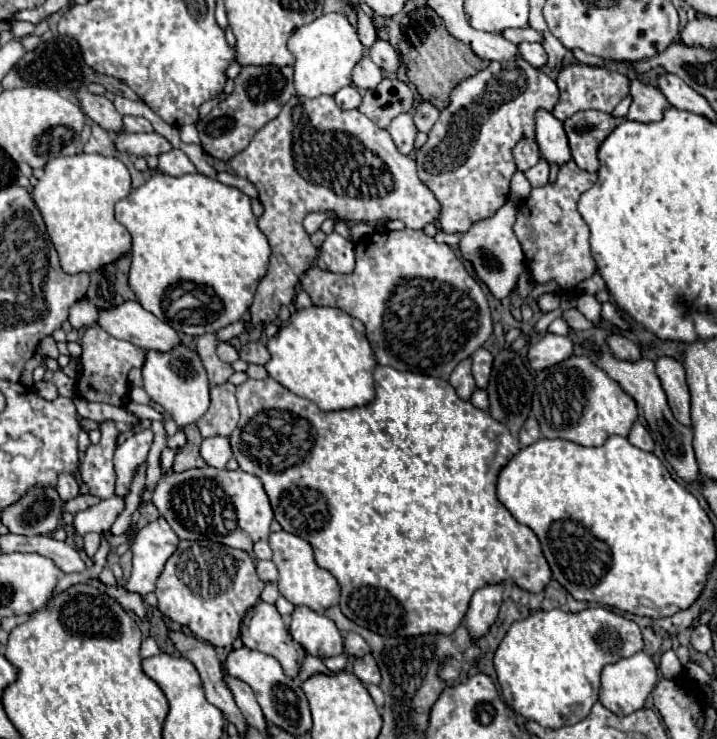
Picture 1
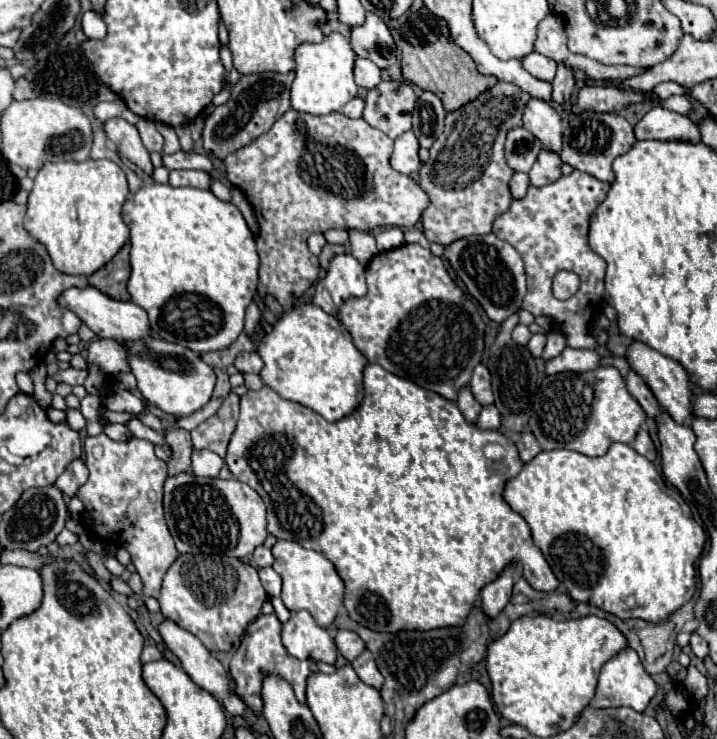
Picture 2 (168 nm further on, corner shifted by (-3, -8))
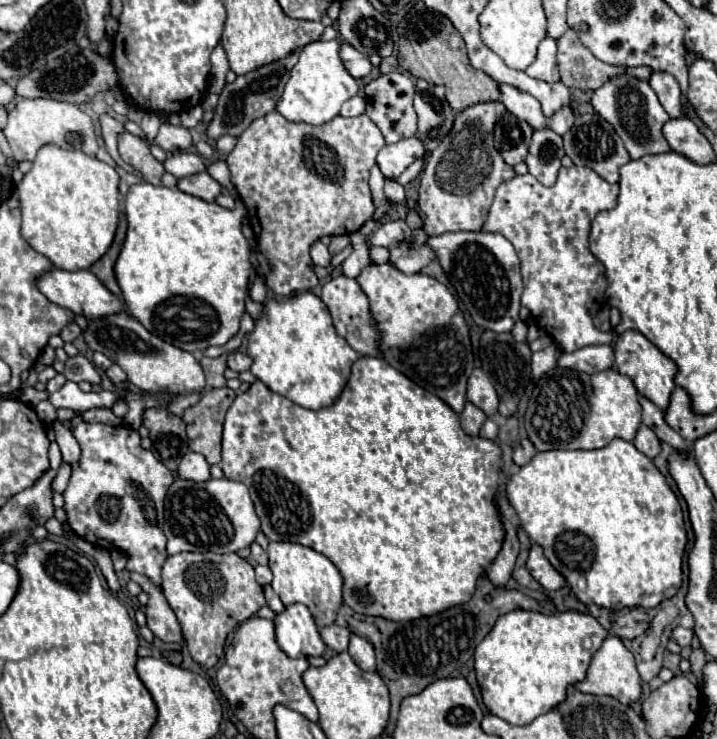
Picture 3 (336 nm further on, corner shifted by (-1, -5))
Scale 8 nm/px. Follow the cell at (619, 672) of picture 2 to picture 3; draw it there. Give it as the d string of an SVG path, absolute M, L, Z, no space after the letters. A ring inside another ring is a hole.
M607 636L601 644L601 648L591 656L585 680L577 682L575 688L579 692L587 694L607 694L617 698L621 704L631 704L641 696L641 678L635 668L635 658L633 654L623 646L623 642L617 636Z

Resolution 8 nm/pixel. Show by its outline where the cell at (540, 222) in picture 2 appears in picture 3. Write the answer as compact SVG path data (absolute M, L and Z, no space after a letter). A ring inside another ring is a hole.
M579 166L561 168L557 182L549 188L543 186L531 174L515 176L513 180L507 180L497 188L495 202L481 228L483 232L503 234L515 246L517 256L521 260L521 276L525 286L521 304L531 310L537 324L553 338L555 344L561 346L563 352L573 352L595 344L611 344L613 340L611 332L601 332L593 326L593 316L603 304L607 276L605 276L605 266L589 250L589 230L597 212L617 206L617 188L619 184L609 184L591 168L579 168Z

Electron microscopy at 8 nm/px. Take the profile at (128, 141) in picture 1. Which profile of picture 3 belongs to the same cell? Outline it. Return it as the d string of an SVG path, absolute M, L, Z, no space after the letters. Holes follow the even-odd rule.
M179 152L165 160L165 170L177 178L185 178L185 176L205 172L205 164L203 158L195 152Z

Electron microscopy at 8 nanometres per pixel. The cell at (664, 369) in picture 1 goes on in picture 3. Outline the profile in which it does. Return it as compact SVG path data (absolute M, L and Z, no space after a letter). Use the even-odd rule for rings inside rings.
M627 330L617 338L615 344L615 364L617 370L625 376L629 376L633 380L633 384L637 386L639 394L649 398L653 404L657 404L657 408L665 410L669 404L669 396L675 388L675 374L677 374L677 366L671 358L667 358L657 346L653 346L641 332L637 330Z

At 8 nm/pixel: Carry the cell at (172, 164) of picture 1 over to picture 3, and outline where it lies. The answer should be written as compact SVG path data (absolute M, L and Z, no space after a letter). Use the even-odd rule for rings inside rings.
M201 172L201 174L195 174L195 176L187 176L187 178L181 178L177 188L181 192L187 192L191 196L197 196L205 202L215 202L215 198L223 192L221 184L215 182L207 172Z

